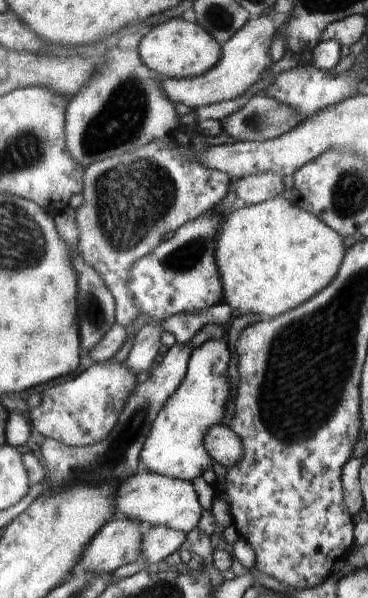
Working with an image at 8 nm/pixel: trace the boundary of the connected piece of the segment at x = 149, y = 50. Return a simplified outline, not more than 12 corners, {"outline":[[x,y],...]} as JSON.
{"outline":[[166,20],[142,36],[160,77],[196,78],[222,58],[198,23]]}

